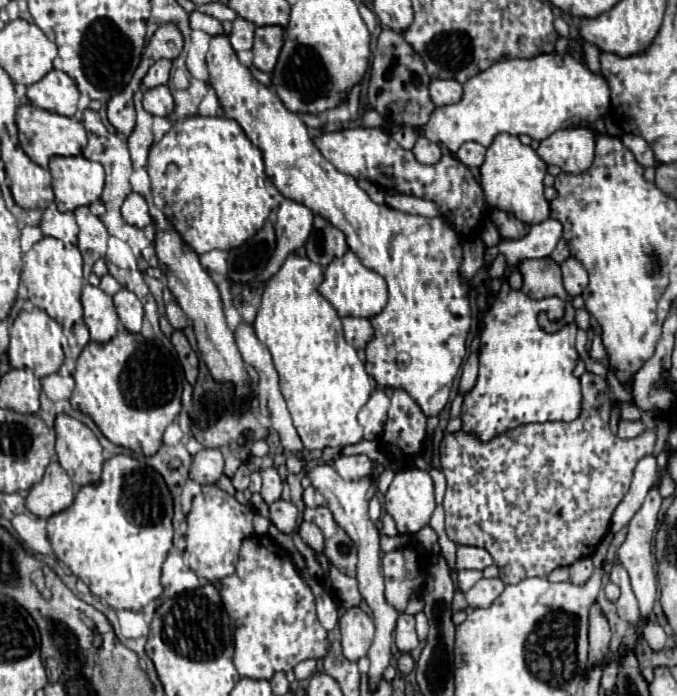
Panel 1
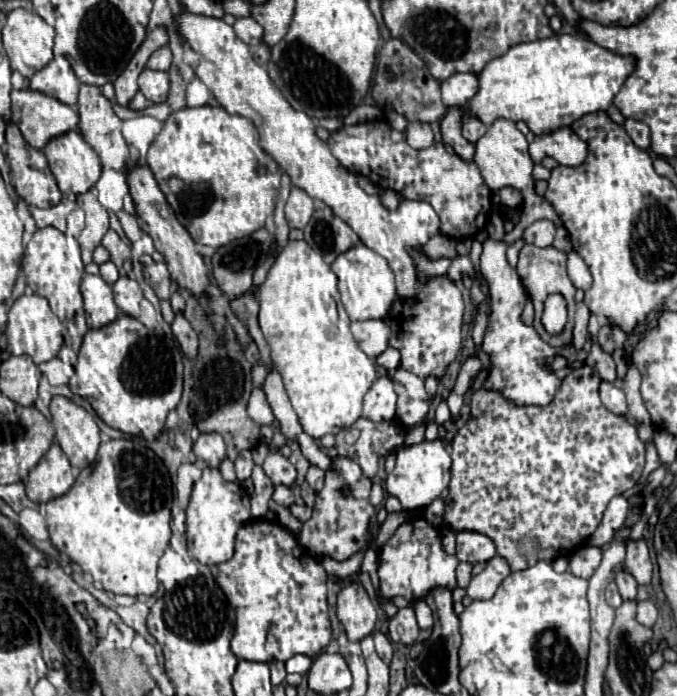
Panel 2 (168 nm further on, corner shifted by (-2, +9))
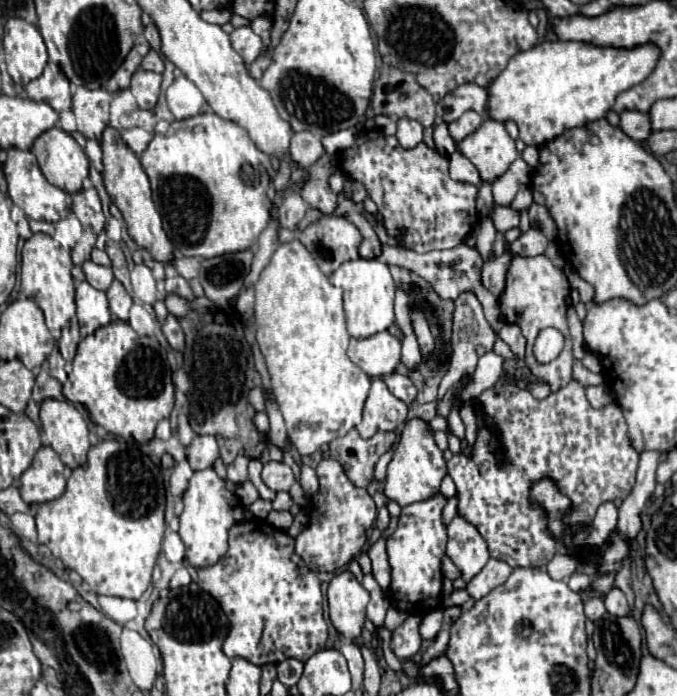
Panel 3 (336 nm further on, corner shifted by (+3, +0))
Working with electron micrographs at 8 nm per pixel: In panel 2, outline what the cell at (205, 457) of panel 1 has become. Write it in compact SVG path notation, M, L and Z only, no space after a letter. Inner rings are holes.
M200 434L200 438L194 442L194 454L194 464L200 470L218 468L220 462L226 458L226 444L220 434Z

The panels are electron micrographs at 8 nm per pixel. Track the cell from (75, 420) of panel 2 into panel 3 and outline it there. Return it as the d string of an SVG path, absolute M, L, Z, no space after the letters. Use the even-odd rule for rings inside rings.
M45 399L41 403L41 425L49 445L59 453L61 461L75 469L87 461L89 429L83 415L69 401Z

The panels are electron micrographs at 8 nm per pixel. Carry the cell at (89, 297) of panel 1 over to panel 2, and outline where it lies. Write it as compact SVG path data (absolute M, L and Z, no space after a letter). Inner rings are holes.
M84 276L80 292L84 296L84 310L90 328L102 328L116 320L118 306L114 302L112 286L106 284L100 276Z

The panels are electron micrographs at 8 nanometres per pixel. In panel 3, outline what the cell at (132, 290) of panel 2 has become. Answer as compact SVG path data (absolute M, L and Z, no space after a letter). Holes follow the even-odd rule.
M113 281L111 287L107 289L107 299L109 299L109 309L117 319L127 321L129 319L129 309L133 305L131 295L125 291L125 287L119 281Z

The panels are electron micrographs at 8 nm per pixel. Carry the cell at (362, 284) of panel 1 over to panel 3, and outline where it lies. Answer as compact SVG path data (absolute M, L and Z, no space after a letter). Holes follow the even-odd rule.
M355 259L343 263L333 275L325 275L331 285L343 291L345 301L345 317L347 317L347 329L349 335L355 339L371 337L379 331L389 329L395 323L393 315L393 297L395 297L395 283L391 279L389 267L379 261L367 261L367 259Z

